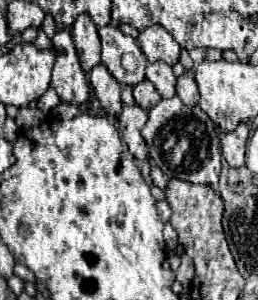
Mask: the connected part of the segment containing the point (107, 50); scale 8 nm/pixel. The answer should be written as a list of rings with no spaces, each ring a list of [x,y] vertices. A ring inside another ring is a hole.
[[[100,26],[98,28],[100,40],[102,40],[102,64],[110,70],[110,74],[120,82],[120,84],[138,84],[144,80],[144,68],[146,68],[146,56],[142,54],[138,42],[126,34],[122,34],[118,28],[112,26]],[[122,54],[134,54],[138,58],[138,70],[128,72],[120,66]]]

